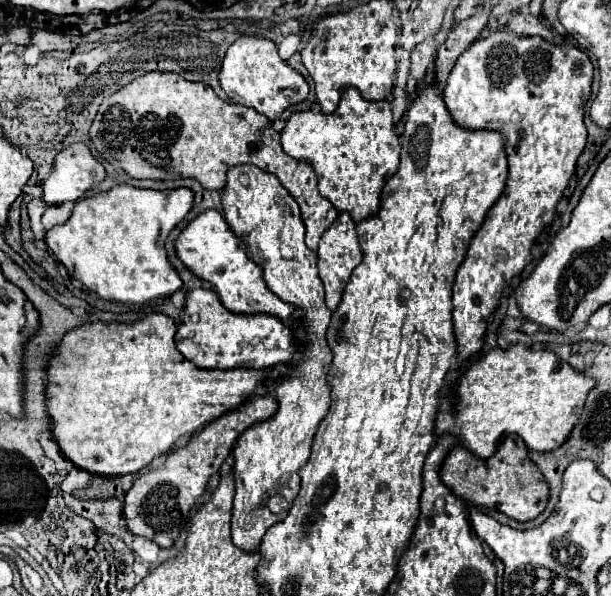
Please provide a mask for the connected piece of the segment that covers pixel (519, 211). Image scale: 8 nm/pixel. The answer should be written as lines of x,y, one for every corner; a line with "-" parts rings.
508,28
490,32
470,44
456,60
448,84
444,88
444,102
460,126
480,130
498,130
506,138
508,154
508,180
498,202
488,210
486,220
470,240
464,262
460,264
454,280
454,334
458,340
460,360
470,358
482,348
486,332
486,318
498,306
502,290
518,276
532,260
530,248
538,234
552,222
556,204
562,198
568,180
576,172
576,160
586,144
584,104
590,98
592,62
576,46
556,46
534,36
520,36

